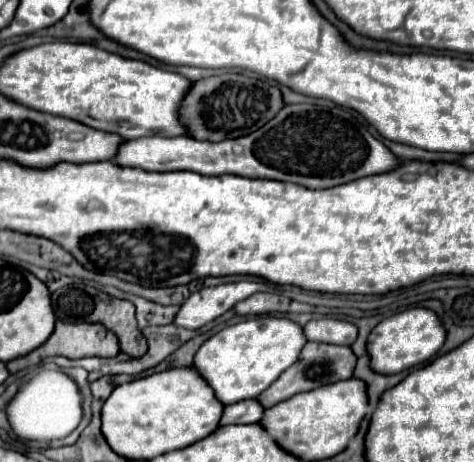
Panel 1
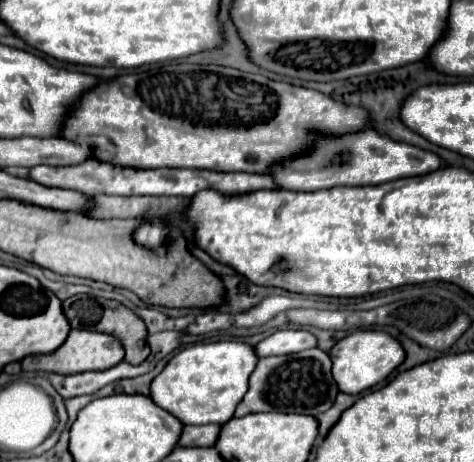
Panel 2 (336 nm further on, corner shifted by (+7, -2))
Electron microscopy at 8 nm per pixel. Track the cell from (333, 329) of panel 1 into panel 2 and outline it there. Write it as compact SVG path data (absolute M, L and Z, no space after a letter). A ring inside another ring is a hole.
M278 330L260 344L256 344L256 356L282 356L282 354L296 354L316 346L316 338L306 330Z

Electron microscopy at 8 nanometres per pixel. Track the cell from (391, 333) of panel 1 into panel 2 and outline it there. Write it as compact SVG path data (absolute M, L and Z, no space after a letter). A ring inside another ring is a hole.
M356 330L342 340L338 340L328 352L332 360L332 376L338 390L344 394L360 394L362 390L386 380L390 372L404 362L404 348L386 332L378 330Z

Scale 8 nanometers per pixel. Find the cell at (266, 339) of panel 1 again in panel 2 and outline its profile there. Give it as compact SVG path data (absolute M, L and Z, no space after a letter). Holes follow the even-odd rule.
M210 342L192 344L180 350L166 368L152 380L150 394L152 402L162 410L170 412L184 426L202 424L224 424L234 416L238 402L248 390L248 378L256 368L256 352L244 342Z

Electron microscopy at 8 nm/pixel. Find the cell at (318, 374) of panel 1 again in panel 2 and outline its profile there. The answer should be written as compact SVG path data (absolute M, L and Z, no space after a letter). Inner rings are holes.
M320 348L258 360L256 370L250 376L250 388L244 400L238 404L234 416L246 416L254 412L286 412L286 414L318 416L334 404L338 394L330 370L332 370L330 356Z

